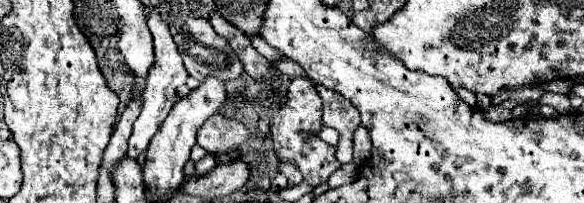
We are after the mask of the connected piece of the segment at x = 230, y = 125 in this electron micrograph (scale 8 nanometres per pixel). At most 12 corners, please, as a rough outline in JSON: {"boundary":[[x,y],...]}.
{"boundary":[[216,113],[198,129],[208,153],[240,151],[250,135],[242,121]]}

